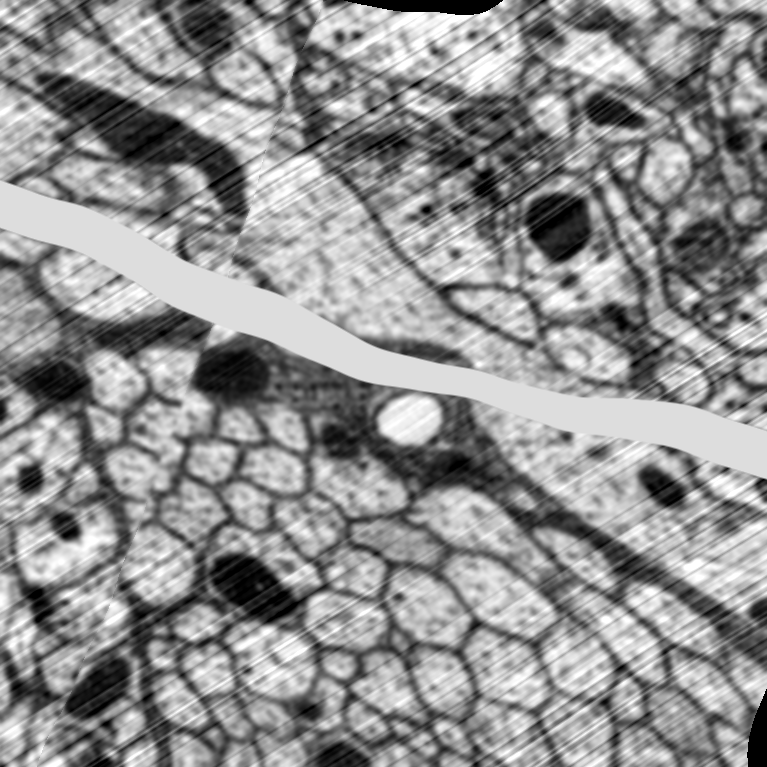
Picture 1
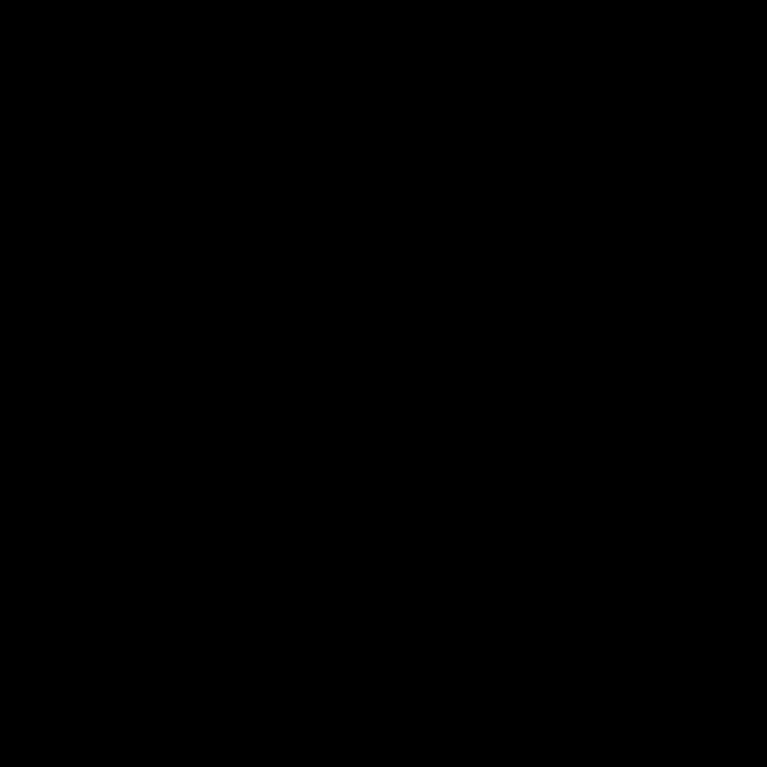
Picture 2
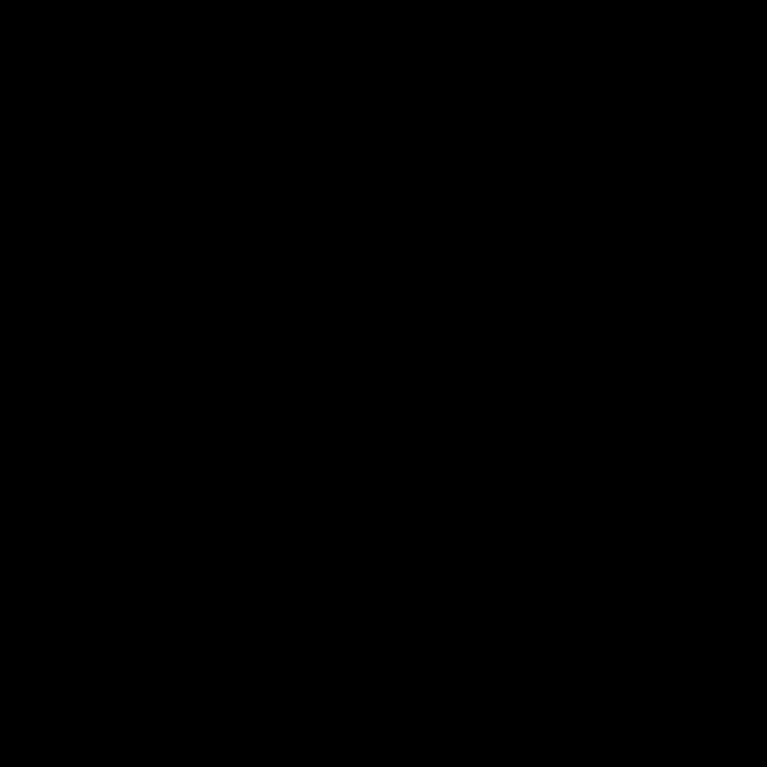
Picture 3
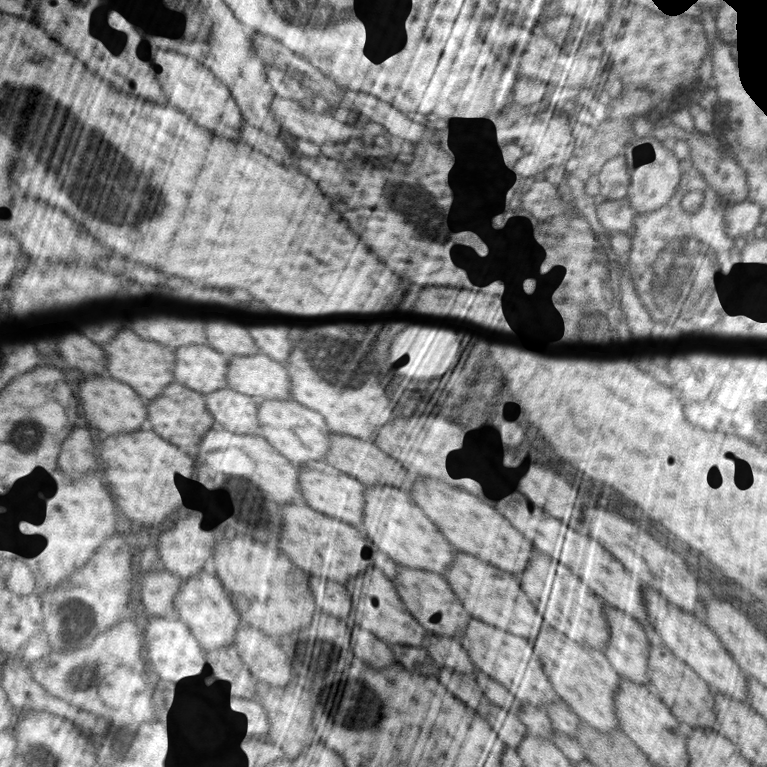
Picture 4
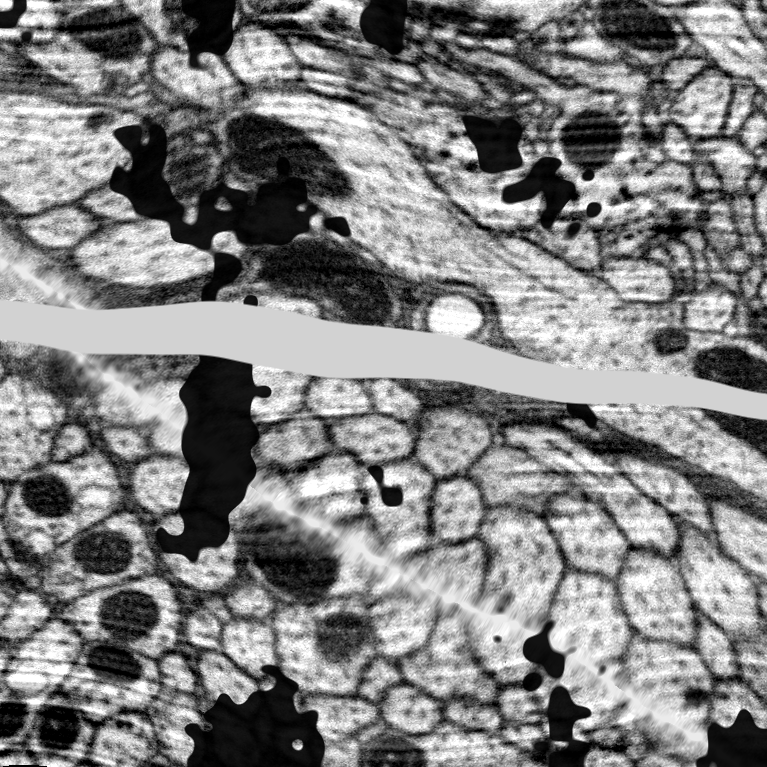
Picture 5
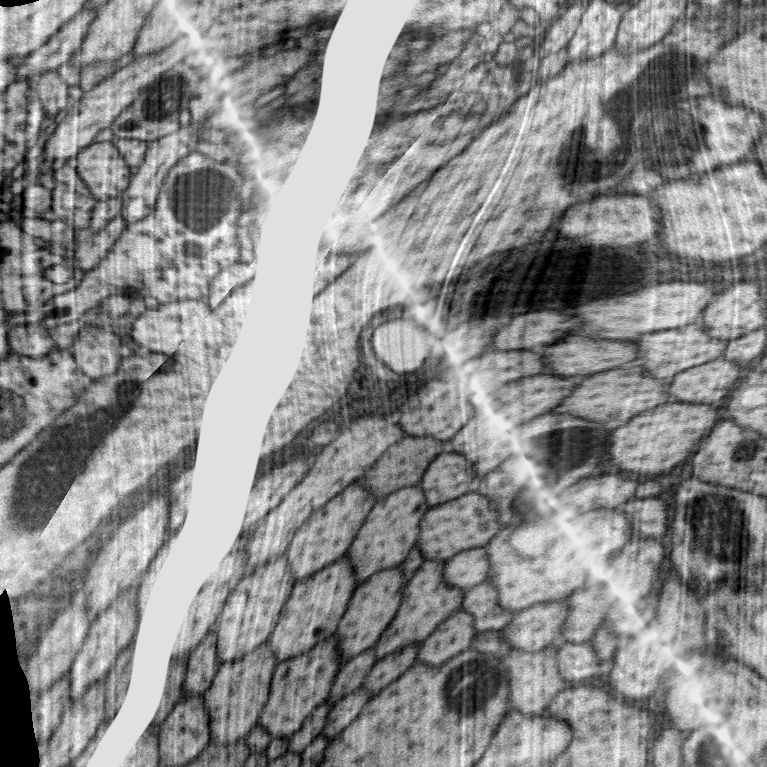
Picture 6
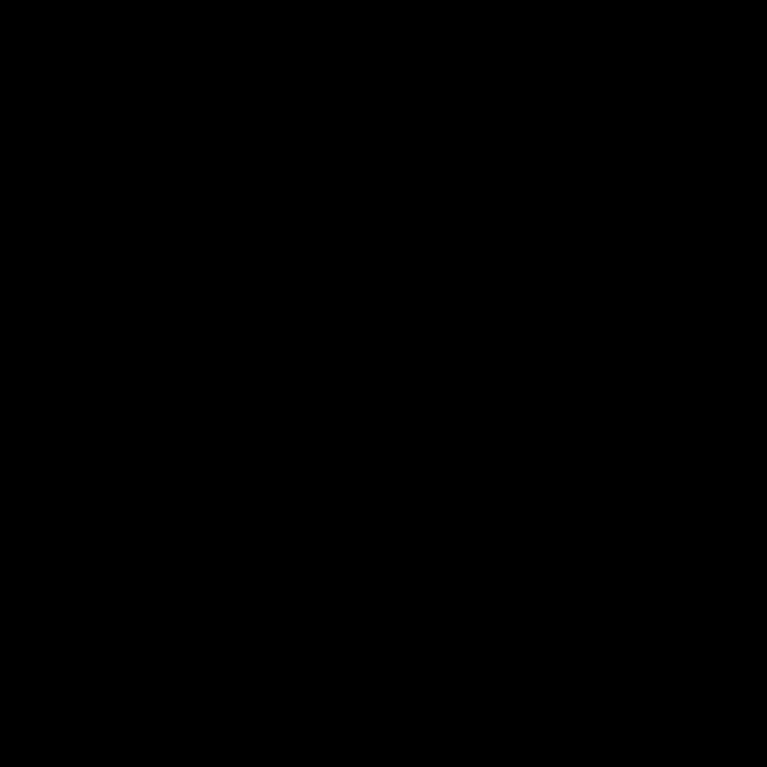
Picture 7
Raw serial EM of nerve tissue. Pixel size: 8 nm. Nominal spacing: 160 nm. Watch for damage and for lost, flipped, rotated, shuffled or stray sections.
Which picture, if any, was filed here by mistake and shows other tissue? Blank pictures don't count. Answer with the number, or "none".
none

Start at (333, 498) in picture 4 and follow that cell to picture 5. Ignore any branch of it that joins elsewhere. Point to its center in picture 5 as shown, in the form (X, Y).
(457, 510)

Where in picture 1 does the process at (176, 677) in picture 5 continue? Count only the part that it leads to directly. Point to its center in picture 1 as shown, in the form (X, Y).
(141, 762)

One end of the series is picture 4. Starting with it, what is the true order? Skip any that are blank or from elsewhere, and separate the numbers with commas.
4, 1, 6, 5

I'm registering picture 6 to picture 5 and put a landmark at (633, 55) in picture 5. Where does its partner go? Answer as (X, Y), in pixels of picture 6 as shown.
(168, 126)

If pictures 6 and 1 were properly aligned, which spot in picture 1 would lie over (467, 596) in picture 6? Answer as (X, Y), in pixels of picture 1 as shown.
(354, 698)

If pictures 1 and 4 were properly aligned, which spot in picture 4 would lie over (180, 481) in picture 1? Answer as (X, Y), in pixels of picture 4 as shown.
(183, 399)

